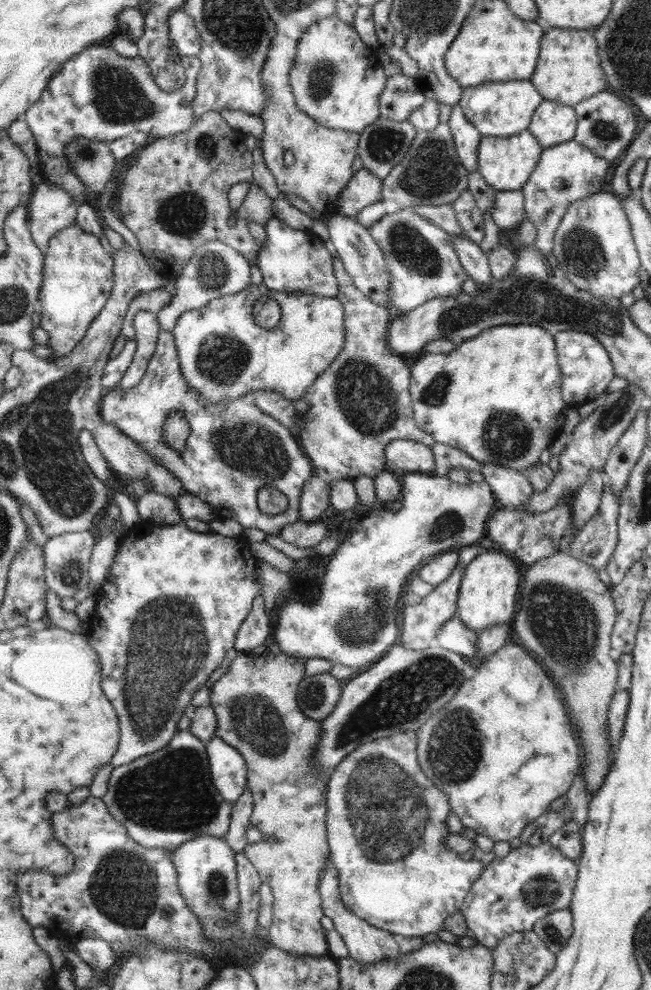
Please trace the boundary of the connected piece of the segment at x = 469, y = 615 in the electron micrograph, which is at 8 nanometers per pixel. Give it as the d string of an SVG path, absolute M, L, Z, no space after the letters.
M490 549L477 554L464 571L457 598L456 616L473 631L503 625L516 613L518 589L522 583L518 560L501 550Z

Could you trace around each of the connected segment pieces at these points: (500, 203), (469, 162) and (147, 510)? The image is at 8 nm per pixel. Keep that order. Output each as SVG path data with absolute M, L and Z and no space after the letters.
M518 189L497 191L491 211L494 222L502 228L514 228L525 219L523 192Z
M459 104L452 106L447 124L453 134L455 151L459 156L459 161L469 173L475 172L477 170L477 150L482 135L471 122L466 120Z
M141 491L140 498L136 502L141 521L157 523L161 525L180 524L183 521L175 499L158 494L154 491Z

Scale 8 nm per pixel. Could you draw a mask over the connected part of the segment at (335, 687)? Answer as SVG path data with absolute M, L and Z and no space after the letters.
M329 672L306 676L297 688L297 705L308 718L323 721L340 700L344 682Z

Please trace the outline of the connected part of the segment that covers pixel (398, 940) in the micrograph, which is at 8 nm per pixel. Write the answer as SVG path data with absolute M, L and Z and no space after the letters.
M328 862L326 870L322 872L322 878L319 881L318 887L321 899L322 910L324 916L332 919L334 923L334 930L338 931L338 934L342 937L342 940L347 946L350 958L353 958L356 962L363 965L369 965L383 958L394 958L399 954L409 953L413 950L418 950L422 945L426 944L424 936L406 938L400 936L398 933L392 934L387 930L382 930L368 924L363 918L360 918L357 914L354 914L341 899L339 891L338 872L334 870L333 863Z

